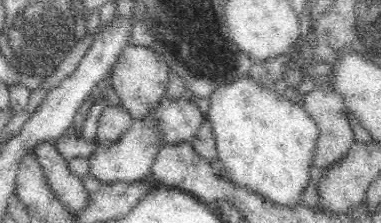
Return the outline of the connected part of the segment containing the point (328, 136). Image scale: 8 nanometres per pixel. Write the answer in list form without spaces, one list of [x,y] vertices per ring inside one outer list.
[[[323,82],[318,83],[313,91],[310,91],[301,101],[307,115],[315,122],[317,126],[317,151],[315,151],[314,165],[323,172],[329,167],[333,167],[343,155],[353,147],[355,137],[353,129],[349,125],[346,107],[338,93],[335,93],[329,86],[325,86]]]

